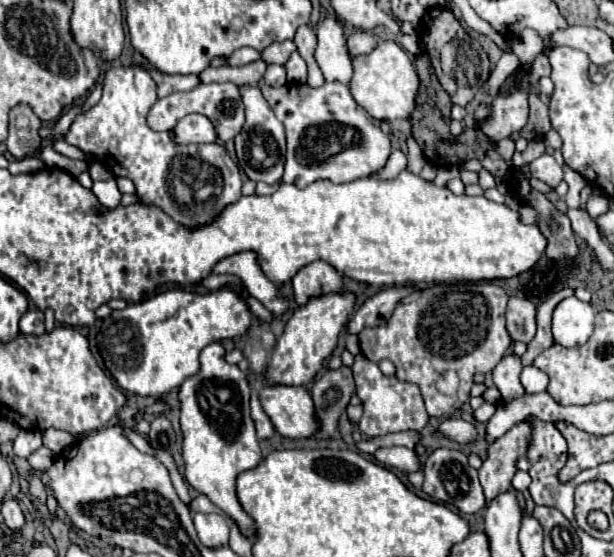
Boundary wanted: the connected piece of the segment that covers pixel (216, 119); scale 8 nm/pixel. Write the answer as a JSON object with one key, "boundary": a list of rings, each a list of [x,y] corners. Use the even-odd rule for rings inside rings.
{"boundary":[[[200,83],[198,87],[194,87],[192,91],[186,91],[186,93],[172,93],[164,99],[158,99],[156,105],[150,109],[148,113],[148,125],[150,129],[156,131],[156,127],[160,125],[162,121],[162,115],[176,115],[176,117],[184,117],[188,113],[200,113],[200,115],[206,115],[216,133],[218,133],[218,139],[220,141],[230,141],[236,137],[236,133],[242,129],[244,125],[244,105],[242,105],[242,99],[240,99],[240,93],[238,93],[238,87],[234,83]]]}

